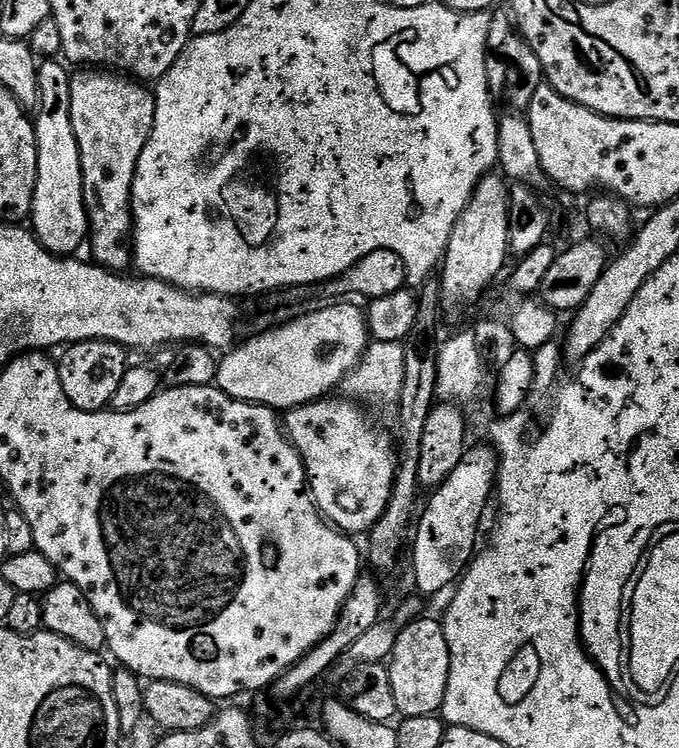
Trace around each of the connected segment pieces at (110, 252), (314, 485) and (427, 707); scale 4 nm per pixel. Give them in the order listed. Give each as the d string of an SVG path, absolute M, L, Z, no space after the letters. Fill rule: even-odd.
M80 70L72 77L70 86L70 118L74 122L74 138L78 138L78 150L82 158L82 178L84 179L84 205L88 216L89 239L88 248L92 250L93 261L109 271L124 272L134 260L134 248L131 243L132 235L132 187L138 170L138 158L142 158L142 150L146 150L146 142L150 142L150 134L154 130L154 114L156 113L156 98L151 87L137 82L123 74L111 70Z
M332 399L287 409L282 420L284 431L304 462L306 487L321 516L345 534L368 534L390 502L398 448L382 429L372 425L359 403Z
M417 618L411 624L407 624L399 634L396 635L396 645L387 665L390 674L390 686L394 686L394 702L397 713L401 717L409 716L434 716L443 709L446 698L446 686L450 678L450 650L446 646L446 634L444 625L439 619L424 620Z

